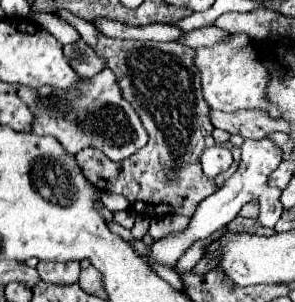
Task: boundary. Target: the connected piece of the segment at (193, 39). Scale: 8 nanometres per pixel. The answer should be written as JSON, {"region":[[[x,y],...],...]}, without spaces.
{"region":[[[205,26],[205,28],[199,28],[199,30],[193,30],[185,36],[181,36],[177,42],[179,44],[185,44],[189,48],[199,48],[199,46],[213,46],[217,40],[221,40],[227,32],[225,30],[219,30],[215,26]]]}

